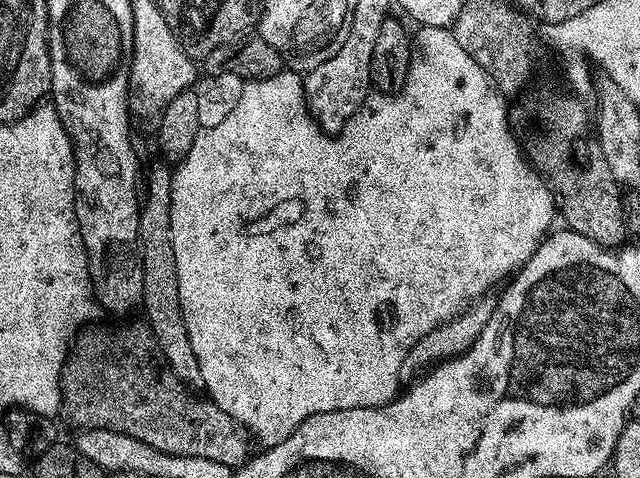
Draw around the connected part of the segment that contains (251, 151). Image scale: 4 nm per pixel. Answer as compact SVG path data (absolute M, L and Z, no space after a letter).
M419 27L417 31L417 51L427 59L416 58L411 65L411 72L407 74L407 80L402 90L394 93L371 93L363 102L359 112L345 126L342 131L332 137L324 131L314 119L311 118L306 106L307 98L303 95L303 79L290 69L278 71L271 79L252 79L244 82L241 101L225 121L220 121L212 127L199 130L193 141L193 149L189 149L182 159L178 160L172 174L172 245L175 247L177 263L177 281L180 285L180 303L183 310L185 325L188 327L189 341L192 342L193 352L197 355L197 362L201 367L201 375L204 377L204 388L211 402L215 403L229 417L241 421L241 425L251 432L256 440L263 442L264 448L277 445L285 441L283 436L283 383L291 383L291 428L297 429L301 421L305 421L311 415L317 413L329 413L337 409L365 409L366 407L383 407L400 394L401 365L409 353L409 349L429 329L437 329L445 321L458 315L464 307L481 295L486 295L492 290L498 279L506 280L516 269L529 261L531 254L538 249L545 236L552 230L551 222L557 219L557 200L546 179L532 168L524 155L518 140L508 131L509 109L500 103L498 97L499 88L491 81L490 75L477 61L473 61L470 50L454 35L451 27Z

